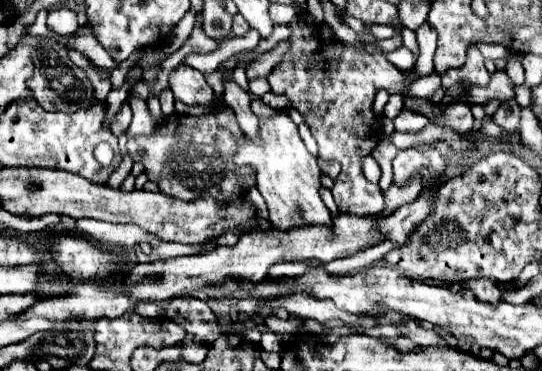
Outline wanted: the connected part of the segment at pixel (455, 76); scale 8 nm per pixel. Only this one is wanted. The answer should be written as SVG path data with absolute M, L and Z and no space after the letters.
M468 45L466 63L462 69L452 69L442 74L442 85L450 88L458 81L470 81L472 85L488 85L490 73L484 67L484 57L476 45Z

